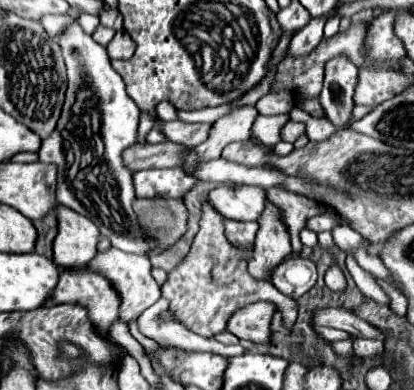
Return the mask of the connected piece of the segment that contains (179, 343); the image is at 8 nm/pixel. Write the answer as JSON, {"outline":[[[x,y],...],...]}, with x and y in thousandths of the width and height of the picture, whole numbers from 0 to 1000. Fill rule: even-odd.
{"outline":[[[382,769],[367,790],[357,790],[333,821],[338,851],[401,892],[425,892],[425,897],[449,897],[449,903],[454,897],[517,903],[517,908],[536,908],[546,918],[565,918],[589,903],[589,892],[580,882],[541,887],[512,867],[488,867],[478,856],[464,856],[440,831],[420,831],[415,821],[382,821],[382,805],[396,805],[401,795],[406,795],[401,769]]]}

